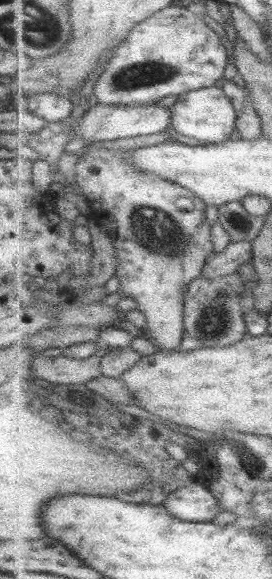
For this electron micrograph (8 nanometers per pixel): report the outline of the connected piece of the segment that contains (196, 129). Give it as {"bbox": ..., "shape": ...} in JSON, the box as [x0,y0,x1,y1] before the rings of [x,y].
{"bbox":[171,84,239,143],"shape":[[[222,84],[183,93],[171,110],[173,110],[172,125],[175,129],[200,142],[225,143],[231,140],[231,135],[238,129],[239,111]]]}

